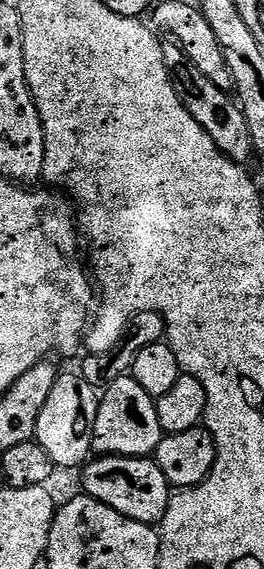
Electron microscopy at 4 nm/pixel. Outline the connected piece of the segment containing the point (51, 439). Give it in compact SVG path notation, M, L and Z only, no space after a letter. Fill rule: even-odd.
M58 374L55 389L51 389L47 405L43 405L43 413L39 413L39 425L35 436L36 443L47 449L47 455L51 457L54 468L77 466L80 468L89 462L94 454L93 430L98 402L98 388L88 383L84 374Z

